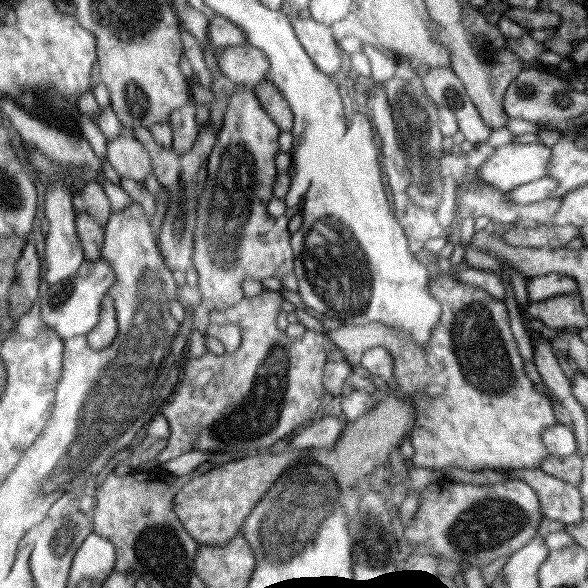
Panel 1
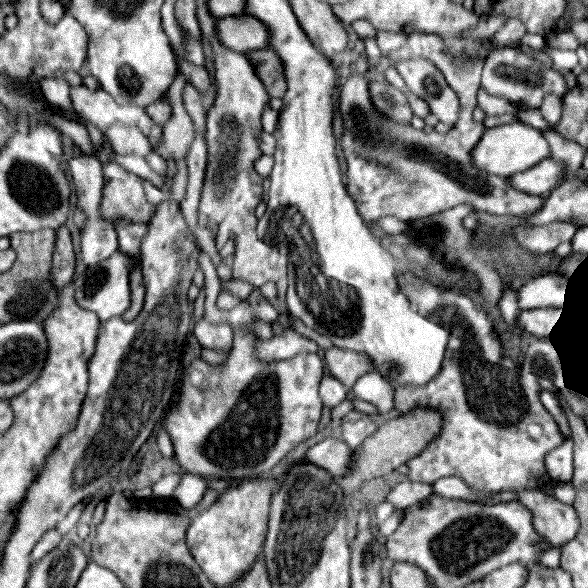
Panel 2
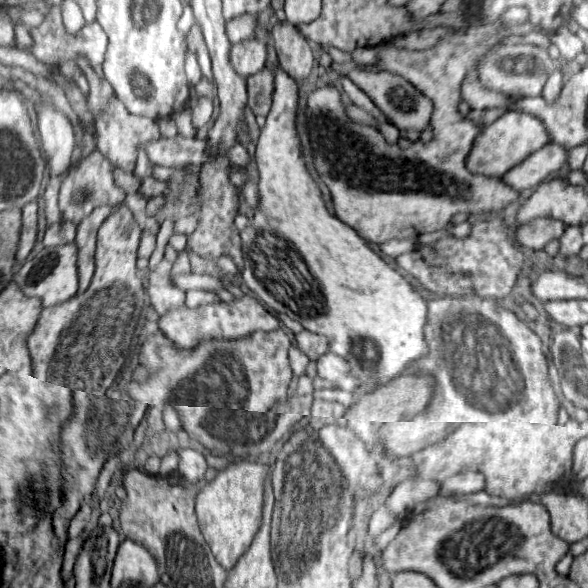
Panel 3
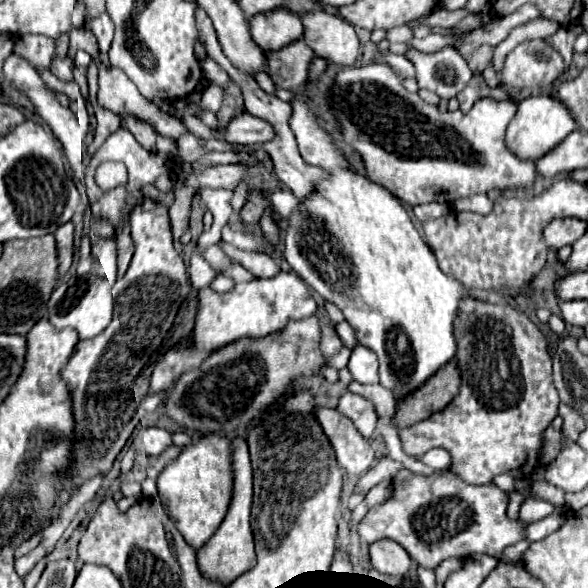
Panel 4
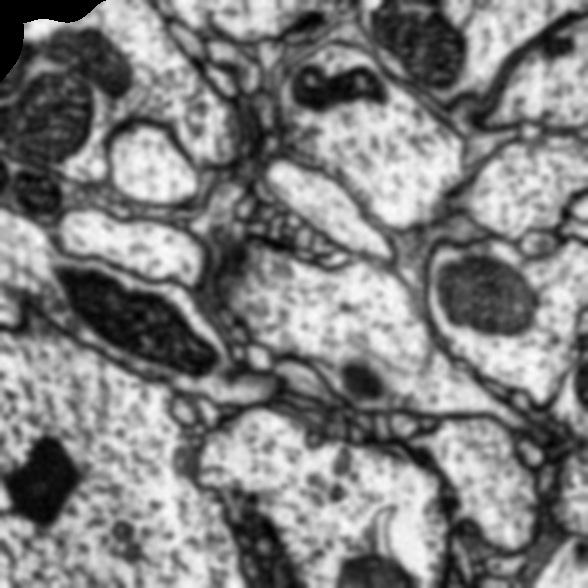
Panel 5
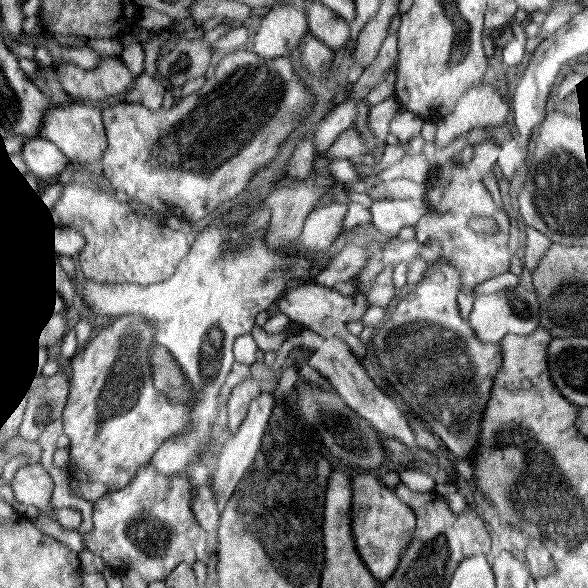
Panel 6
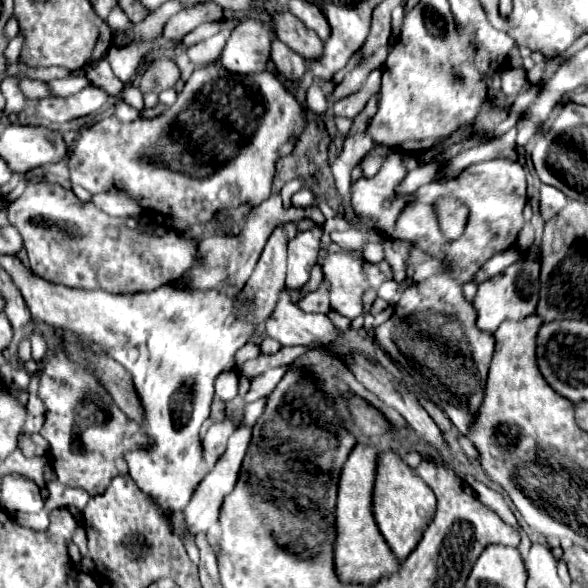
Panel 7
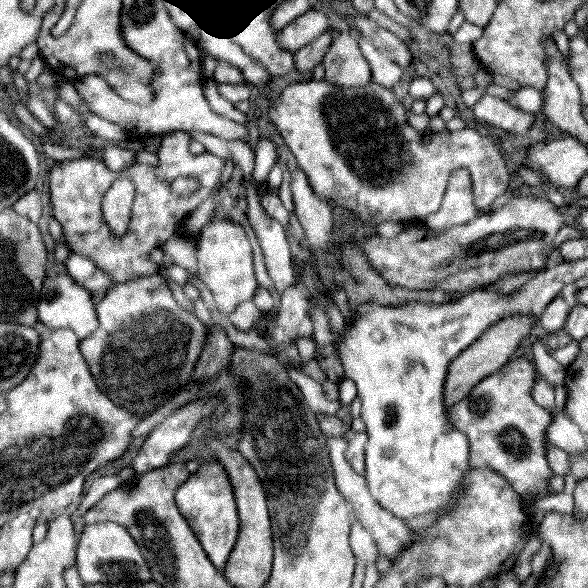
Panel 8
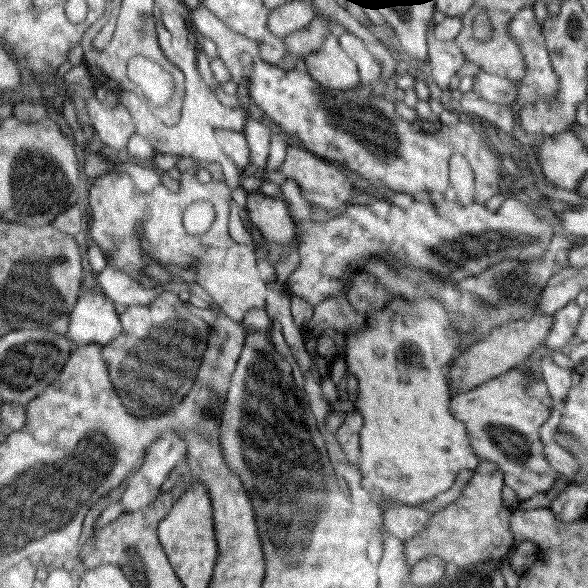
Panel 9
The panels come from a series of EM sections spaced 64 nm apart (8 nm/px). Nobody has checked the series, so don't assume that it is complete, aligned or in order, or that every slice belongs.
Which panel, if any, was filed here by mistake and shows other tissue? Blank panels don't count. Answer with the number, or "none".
5

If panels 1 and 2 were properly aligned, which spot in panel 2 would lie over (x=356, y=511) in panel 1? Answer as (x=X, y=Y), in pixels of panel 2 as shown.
(x=352, y=520)

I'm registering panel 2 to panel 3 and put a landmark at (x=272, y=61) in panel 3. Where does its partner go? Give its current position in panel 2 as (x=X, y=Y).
(x=291, y=39)

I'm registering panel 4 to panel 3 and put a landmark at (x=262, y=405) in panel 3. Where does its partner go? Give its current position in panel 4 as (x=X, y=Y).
(x=283, y=393)

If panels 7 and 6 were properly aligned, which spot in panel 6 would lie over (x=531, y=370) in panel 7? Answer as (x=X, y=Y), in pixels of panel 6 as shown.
(x=538, y=377)

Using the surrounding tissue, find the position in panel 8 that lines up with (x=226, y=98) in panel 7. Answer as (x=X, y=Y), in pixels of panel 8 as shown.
(x=358, y=108)

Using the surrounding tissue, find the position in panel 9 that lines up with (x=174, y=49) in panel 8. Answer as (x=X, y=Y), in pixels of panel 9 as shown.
(x=175, y=20)

